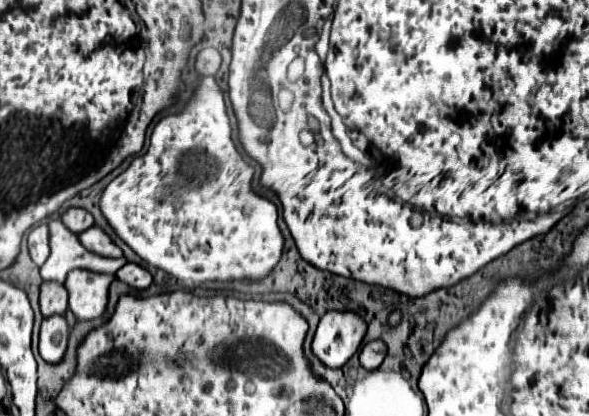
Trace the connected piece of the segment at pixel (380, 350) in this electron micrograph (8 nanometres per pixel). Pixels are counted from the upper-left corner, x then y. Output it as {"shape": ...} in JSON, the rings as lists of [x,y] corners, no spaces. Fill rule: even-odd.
{"shape":[[[370,341],[364,345],[364,349],[360,353],[360,363],[364,369],[372,371],[372,369],[380,367],[384,357],[386,357],[386,345],[380,341]]]}

